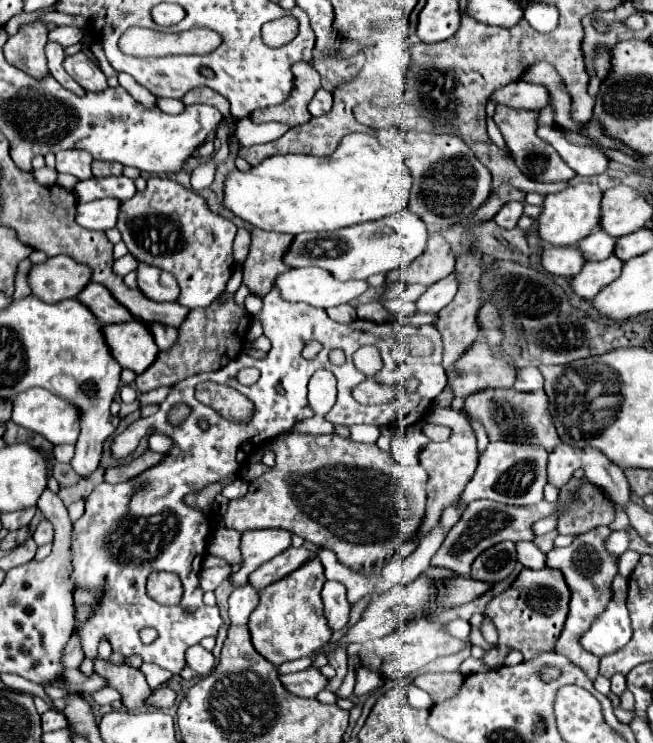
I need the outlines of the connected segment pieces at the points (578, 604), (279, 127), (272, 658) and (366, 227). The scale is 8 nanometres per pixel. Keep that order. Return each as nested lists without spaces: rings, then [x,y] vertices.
[[[596,527],[584,535],[578,535],[572,545],[568,547],[554,547],[552,551],[548,551],[546,555],[546,563],[548,567],[556,567],[564,573],[568,587],[572,591],[572,599],[570,599],[570,613],[564,625],[564,631],[556,643],[556,651],[564,653],[566,657],[570,657],[574,663],[578,663],[584,673],[588,675],[590,681],[594,681],[598,677],[598,659],[590,653],[586,653],[580,645],[578,645],[578,637],[590,627],[590,623],[596,619],[598,613],[604,611],[608,599],[610,599],[610,583],[614,579],[614,575],[618,573],[618,565],[616,559],[606,551],[604,547],[604,539],[610,535],[608,527]]]
[[[240,119],[236,123],[236,137],[242,145],[254,145],[254,143],[268,143],[272,139],[282,137],[288,131],[288,125],[282,123],[252,123],[250,119]]]
[[[312,557],[300,569],[260,591],[260,605],[252,611],[248,629],[254,649],[272,665],[310,657],[330,641],[332,629],[324,617],[324,603],[320,599],[324,581],[324,567],[318,557]]]
[[[408,209],[388,215],[380,221],[360,223],[336,229],[332,233],[300,233],[292,239],[282,261],[288,267],[322,267],[336,279],[348,281],[354,277],[370,277],[410,265],[428,243],[426,225]]]

